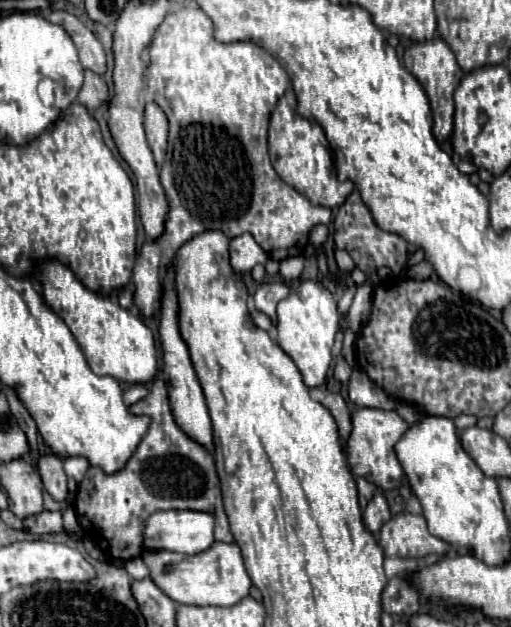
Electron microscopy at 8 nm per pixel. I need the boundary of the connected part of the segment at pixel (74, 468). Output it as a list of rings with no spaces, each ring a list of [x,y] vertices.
[[[66,458],[64,460],[64,470],[66,470],[66,476],[68,476],[68,488],[70,488],[72,494],[76,494],[76,488],[82,482],[82,478],[88,470],[86,458]]]

